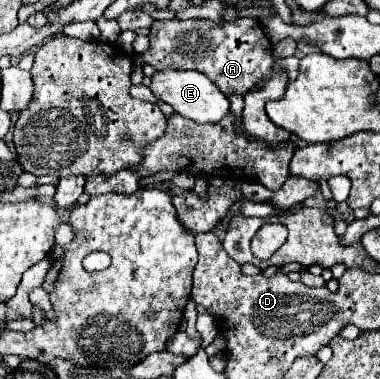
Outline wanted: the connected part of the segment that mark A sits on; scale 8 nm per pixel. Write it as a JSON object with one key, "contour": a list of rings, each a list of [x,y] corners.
{"contour":[[[199,18],[153,22],[149,50],[145,50],[141,58],[155,70],[199,70],[211,78],[225,96],[247,94],[261,78],[271,74],[273,66],[271,42],[255,18],[239,18],[235,22],[211,22]]]}

